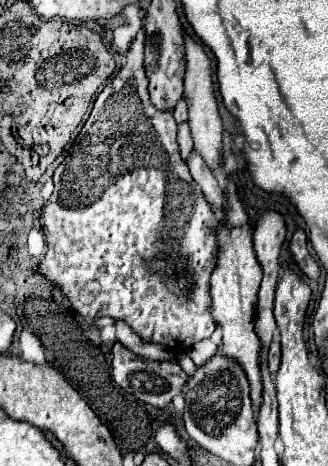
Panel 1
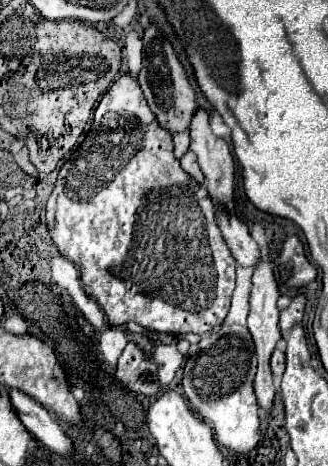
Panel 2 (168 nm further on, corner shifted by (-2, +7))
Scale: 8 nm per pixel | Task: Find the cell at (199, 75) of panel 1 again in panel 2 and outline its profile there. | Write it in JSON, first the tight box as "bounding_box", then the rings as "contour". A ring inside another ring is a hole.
{"bounding_box":[191,107,235,205],"contour":[[[199,107],[191,121],[191,149],[195,151],[207,181],[213,205],[227,205],[233,197],[235,163],[225,139],[215,137],[209,129],[209,113]]]}

